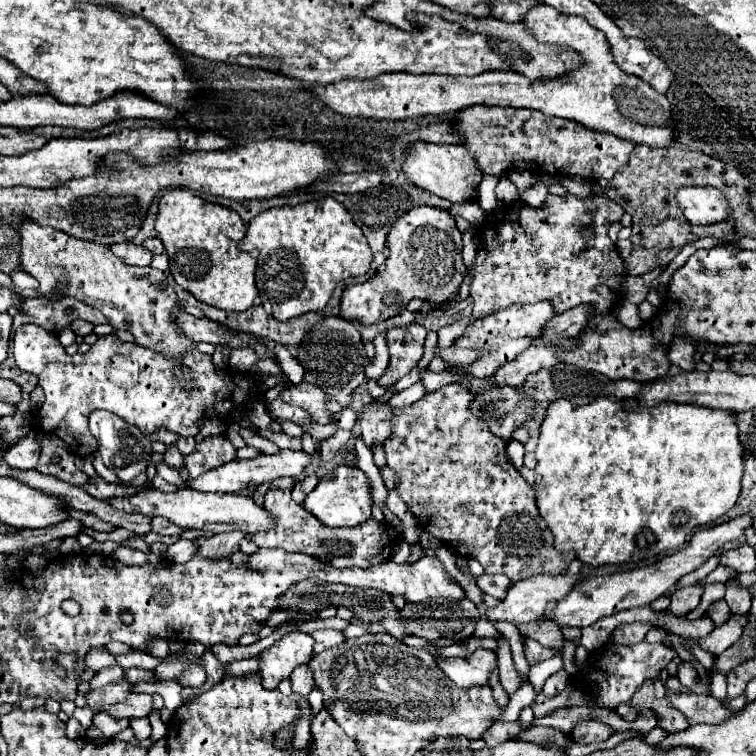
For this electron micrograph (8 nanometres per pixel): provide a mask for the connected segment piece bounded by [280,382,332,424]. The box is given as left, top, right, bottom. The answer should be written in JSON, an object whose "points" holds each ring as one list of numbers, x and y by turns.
{"points":[[286,384,286,388,282,390,280,398,292,406,298,406,302,410,306,410,314,422,318,424,330,424,332,418,330,418,330,412,326,410,324,406,324,398,326,398,326,392,312,386,312,384]]}

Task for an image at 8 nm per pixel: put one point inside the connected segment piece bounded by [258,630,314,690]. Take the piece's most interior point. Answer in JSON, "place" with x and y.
{"place":[277,662]}

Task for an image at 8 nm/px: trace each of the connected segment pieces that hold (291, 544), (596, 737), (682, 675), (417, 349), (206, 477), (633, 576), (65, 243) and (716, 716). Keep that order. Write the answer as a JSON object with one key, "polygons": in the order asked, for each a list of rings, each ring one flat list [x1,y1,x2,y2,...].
{"polygons":[[[270,490,264,496,264,508,276,516,274,532,256,532,252,540,262,548,282,548,286,552,304,552,314,556,320,562,326,562,334,568,368,568,372,564,382,564,390,558,394,546,400,542,400,534,388,522,368,522,354,528,330,528,320,524,310,512,290,498,290,490]],[[586,718,586,720,578,722,578,724,572,728,572,732,570,732,572,740,578,742,578,744,604,742,604,740,608,740,612,734,614,734,614,730,612,730,608,724,596,720,596,718]],[[682,662,680,666,678,666,678,680,680,680,680,684,682,686,686,686,686,688,690,688,692,684,696,684,696,670,692,668,692,664,686,664,686,662]],[[410,324,404,328,392,328,386,332,386,342,390,350,390,364,384,376,378,380,380,386,396,384,404,374,408,374,424,354,426,330,420,324]],[[280,450,278,454,260,454,258,458,252,458,252,460,232,460,220,468,214,468,214,470,208,470,204,472,202,476,198,478,190,478,186,480,186,486,188,488,196,488,198,492,240,492,240,490,246,490,252,482,254,484,262,484,262,482,270,482,270,480,276,480,280,476,290,476,290,478,300,478,304,474,304,468,316,458,314,456,308,456,306,452,294,452,294,450]],[[740,516,740,518,734,518,734,520,724,522,720,526,696,532,692,536,688,548,678,550,672,556,662,558,662,560,654,562,652,566,582,580,580,584,576,584,576,588,572,588,572,592,568,592,568,596,564,596,564,600,560,600,556,604,556,608,552,610,550,616,544,614,540,620,552,620,552,622,558,624,558,628,572,628,572,626,584,628,584,626,590,626,590,624,598,622,600,618,606,618,606,616,612,616,612,614,620,612,620,610,650,604,656,598,660,598,670,586,674,586,684,574,688,574,688,572,696,570,698,566,702,566,726,542,740,538,744,534,744,528,748,528,750,524,752,524,752,516]],[[26,220,20,228,20,246,22,246,22,264,38,282,38,292,52,292,52,288,64,288,64,296,76,298,96,310,100,310,110,326,116,330,128,330,134,336,134,342,160,352,164,358,182,358,192,352,196,344,188,340,176,326,174,308,180,306,180,300,168,282,166,274,146,266,136,268,128,266,118,256,110,252,108,246,76,240,54,228,42,228,32,220]],[[666,690,666,696,672,702,672,706,688,718,690,724,722,724,734,713,710,695]]]}

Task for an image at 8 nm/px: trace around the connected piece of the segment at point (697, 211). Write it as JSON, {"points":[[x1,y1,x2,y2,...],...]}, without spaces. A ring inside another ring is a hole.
{"points":[[682,186,676,192,676,202,688,222,694,225,711,225,728,216,724,194,712,186]]}

